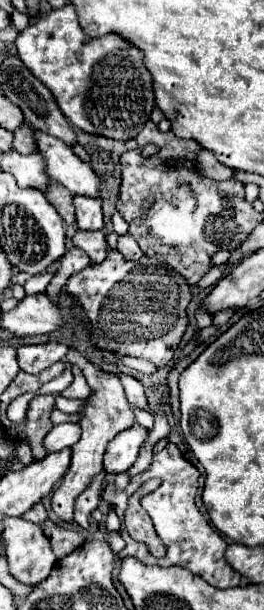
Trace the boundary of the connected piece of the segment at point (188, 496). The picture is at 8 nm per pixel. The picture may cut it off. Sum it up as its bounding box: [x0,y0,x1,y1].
[101,443,241,589]

